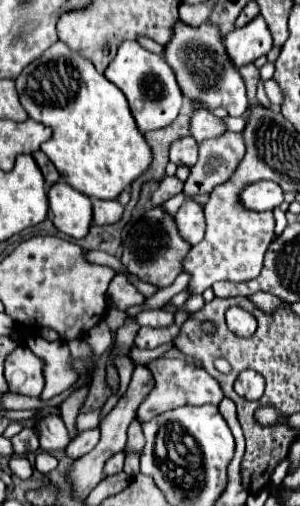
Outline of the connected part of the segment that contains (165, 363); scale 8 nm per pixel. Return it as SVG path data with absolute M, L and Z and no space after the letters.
M157 358L157 360L151 360L147 364L147 368L149 368L149 372L155 378L155 386L153 386L153 390L145 396L145 400L137 408L137 420L139 422L153 420L155 416L159 416L159 414L163 414L167 410L185 406L185 404L197 404L197 406L201 406L201 404L215 404L217 406L225 398L219 382L209 372L205 372L205 368L195 366L191 362Z

